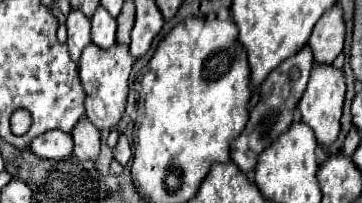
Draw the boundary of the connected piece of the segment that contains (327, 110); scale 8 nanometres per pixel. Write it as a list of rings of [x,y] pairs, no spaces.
[[[316,63],[312,67],[312,75],[308,81],[308,87],[298,103],[298,109],[302,113],[302,121],[312,127],[316,133],[316,139],[320,145],[330,145],[338,133],[340,133],[340,117],[342,117],[342,103],[344,103],[344,93],[346,93],[346,81],[344,81],[344,71],[336,69],[330,63]]]

